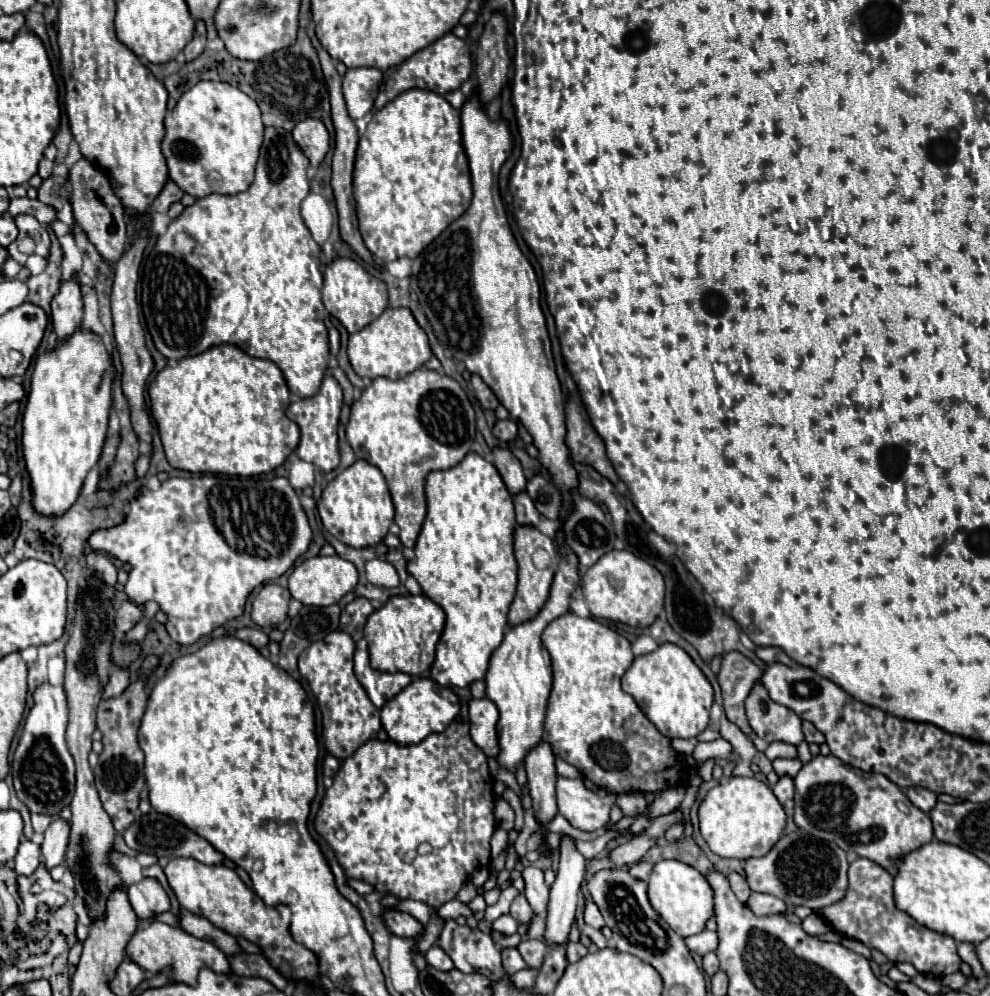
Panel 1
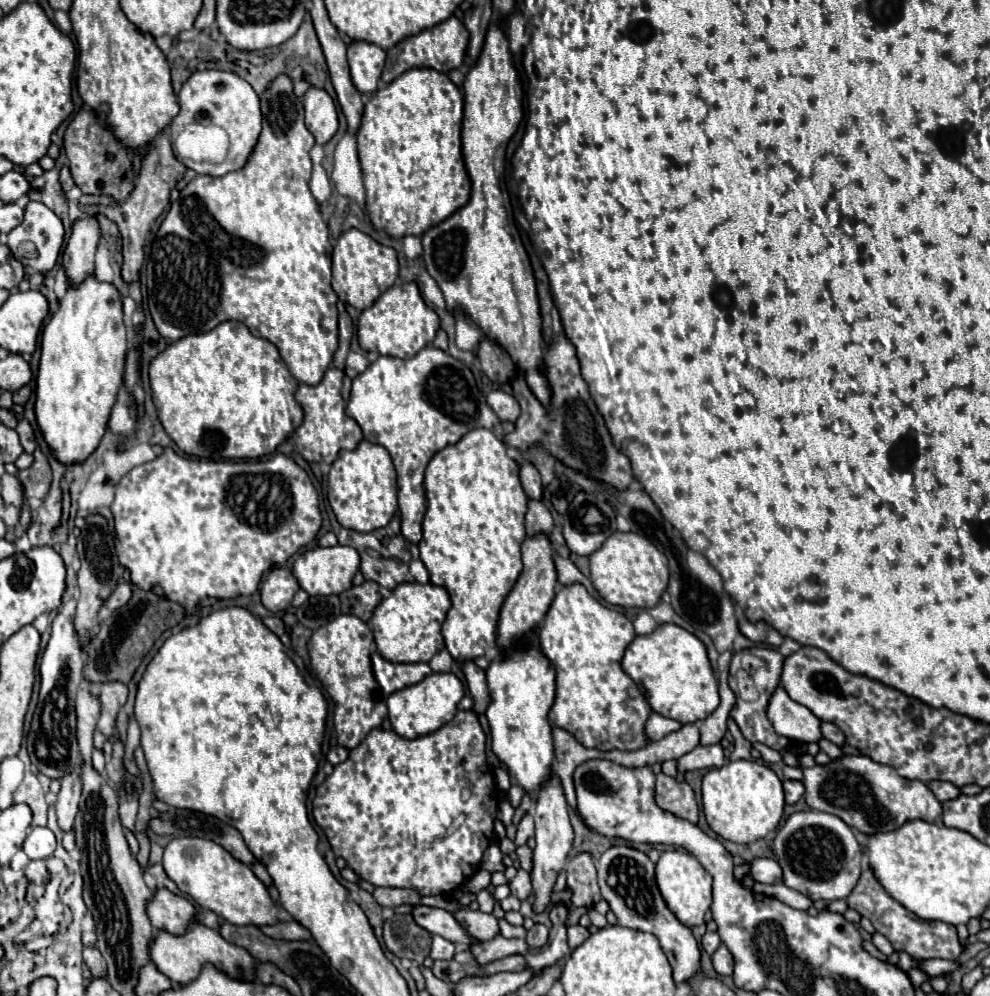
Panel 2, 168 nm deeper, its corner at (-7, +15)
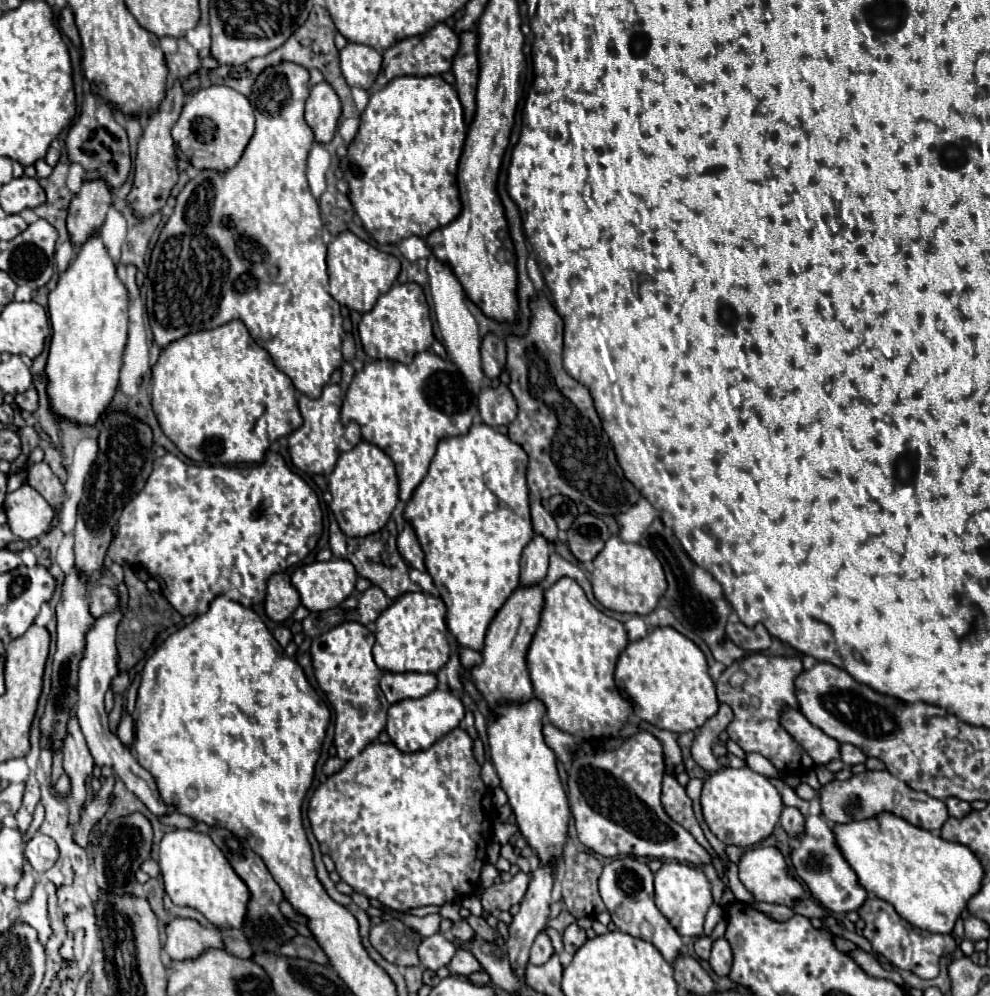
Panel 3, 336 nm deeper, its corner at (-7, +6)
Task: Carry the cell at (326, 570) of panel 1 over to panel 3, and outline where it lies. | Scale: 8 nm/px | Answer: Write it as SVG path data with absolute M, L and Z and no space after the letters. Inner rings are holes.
M343 559L301 565L291 575L291 583L299 591L301 603L309 611L325 611L337 607L353 593L355 581L355 567Z

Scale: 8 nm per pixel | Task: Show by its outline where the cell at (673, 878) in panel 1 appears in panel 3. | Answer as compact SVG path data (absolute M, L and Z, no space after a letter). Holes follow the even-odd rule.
M663 863L655 873L655 905L681 937L699 937L707 909L713 905L711 883L705 873L683 863Z

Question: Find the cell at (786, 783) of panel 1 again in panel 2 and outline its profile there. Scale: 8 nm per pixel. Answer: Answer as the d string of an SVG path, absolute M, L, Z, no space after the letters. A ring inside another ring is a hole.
M785 780L783 788L785 788L785 802L787 804L795 804L805 792L805 786L801 782L797 782L797 780Z

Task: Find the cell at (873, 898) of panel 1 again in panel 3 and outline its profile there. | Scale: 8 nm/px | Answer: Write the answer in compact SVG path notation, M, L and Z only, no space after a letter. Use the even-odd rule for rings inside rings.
M869 893L867 901L857 909L859 917L865 921L865 929L863 935L871 941L873 951L883 955L887 961L891 961L895 967L911 971L923 979L933 979L939 973L939 963L945 957L951 957L951 953L955 951L957 943L951 935L935 935L929 931L921 931L917 927L913 927L911 923L907 923L903 917L899 917L899 913L895 911L893 905L889 905L887 901L875 897L873 893Z

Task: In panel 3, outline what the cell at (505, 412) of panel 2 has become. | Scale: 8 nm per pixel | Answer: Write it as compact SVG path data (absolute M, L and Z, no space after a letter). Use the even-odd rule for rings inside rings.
M507 385L483 389L479 393L479 415L485 425L509 425L517 417L517 403Z

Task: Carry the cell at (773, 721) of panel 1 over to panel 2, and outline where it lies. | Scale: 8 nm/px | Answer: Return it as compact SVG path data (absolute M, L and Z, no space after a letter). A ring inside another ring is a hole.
M777 688L771 696L767 716L771 724L775 726L777 734L799 740L799 742L819 742L823 738L821 734L821 720L813 716L807 708L791 700L785 692L785 688Z

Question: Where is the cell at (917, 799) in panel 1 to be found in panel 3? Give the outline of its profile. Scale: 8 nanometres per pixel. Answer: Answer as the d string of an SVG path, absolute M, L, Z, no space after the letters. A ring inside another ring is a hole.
M949 797L949 799L945 799L945 805L947 805L947 811L949 811L949 815L951 817L963 817L963 815L967 815L969 811L971 811L971 805L967 803L967 801L961 801L961 799L957 799L957 797Z

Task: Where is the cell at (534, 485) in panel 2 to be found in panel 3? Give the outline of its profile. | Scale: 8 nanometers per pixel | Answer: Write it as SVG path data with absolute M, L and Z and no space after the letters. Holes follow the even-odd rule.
M531 501L531 519L533 519L535 533L543 535L551 543L559 539L559 529L557 529L551 513L539 501Z

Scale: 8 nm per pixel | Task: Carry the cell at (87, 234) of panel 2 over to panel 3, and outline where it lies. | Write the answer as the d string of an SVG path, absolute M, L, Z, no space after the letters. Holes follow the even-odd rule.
M83 181L81 191L69 205L67 231L75 247L83 245L91 233L99 233L111 207L111 191L103 181Z

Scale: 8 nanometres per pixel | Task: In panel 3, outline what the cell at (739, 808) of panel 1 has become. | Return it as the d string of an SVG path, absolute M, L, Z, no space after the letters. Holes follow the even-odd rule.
M727 767L725 771L717 771L705 779L701 791L701 809L711 833L717 835L725 845L753 847L773 833L783 811L783 801L767 777L751 771L749 767Z

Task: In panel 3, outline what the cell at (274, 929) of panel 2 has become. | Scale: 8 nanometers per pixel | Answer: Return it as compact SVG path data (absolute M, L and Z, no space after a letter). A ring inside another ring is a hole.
M295 935L291 941L287 941L287 945L279 945L279 953L287 955L287 957L301 957L301 959L329 965L319 943L311 937L303 937L303 935Z

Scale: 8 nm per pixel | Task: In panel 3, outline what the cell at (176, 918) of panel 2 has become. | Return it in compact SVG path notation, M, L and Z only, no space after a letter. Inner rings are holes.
M175 917L165 925L165 953L173 961L201 955L207 947L223 947L219 929L207 929L195 919Z

